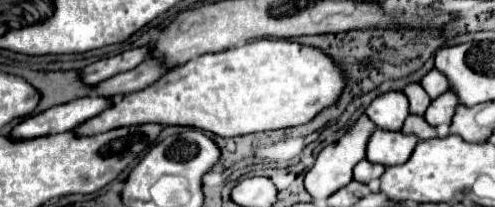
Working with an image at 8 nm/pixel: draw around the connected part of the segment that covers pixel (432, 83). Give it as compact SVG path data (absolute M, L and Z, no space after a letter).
M430 70L424 78L422 78L422 88L426 90L426 94L432 98L432 100L436 100L440 94L444 94L444 92L448 92L448 82L446 82L446 78L444 78L444 74L438 74L438 70Z

